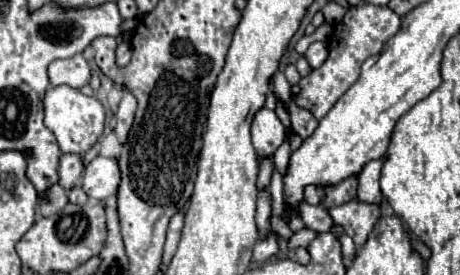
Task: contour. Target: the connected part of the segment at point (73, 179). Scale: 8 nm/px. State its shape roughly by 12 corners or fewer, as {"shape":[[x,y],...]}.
{"shape":[[61,154],[59,184],[69,192],[79,184],[83,162],[77,154]]}

